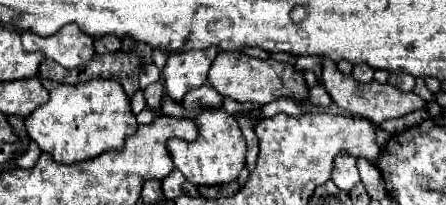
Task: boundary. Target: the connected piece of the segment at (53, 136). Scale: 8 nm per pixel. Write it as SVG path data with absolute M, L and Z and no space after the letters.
M44 80L42 84L50 92L50 100L32 112L24 126L40 150L48 152L56 162L72 164L96 158L108 150L122 150L124 140L138 128L130 98L114 80L90 80L74 86Z

